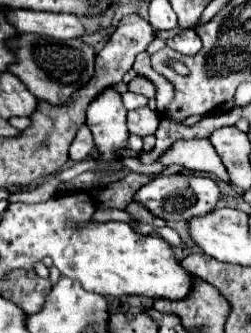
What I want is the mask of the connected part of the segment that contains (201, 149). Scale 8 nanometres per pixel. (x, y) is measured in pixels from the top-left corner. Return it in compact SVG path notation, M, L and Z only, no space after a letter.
M193 138L193 140L177 140L169 150L165 150L159 158L159 164L179 164L187 170L197 170L197 172L209 172L215 174L217 178L229 182L227 170L217 156L215 148L211 146L209 138Z

